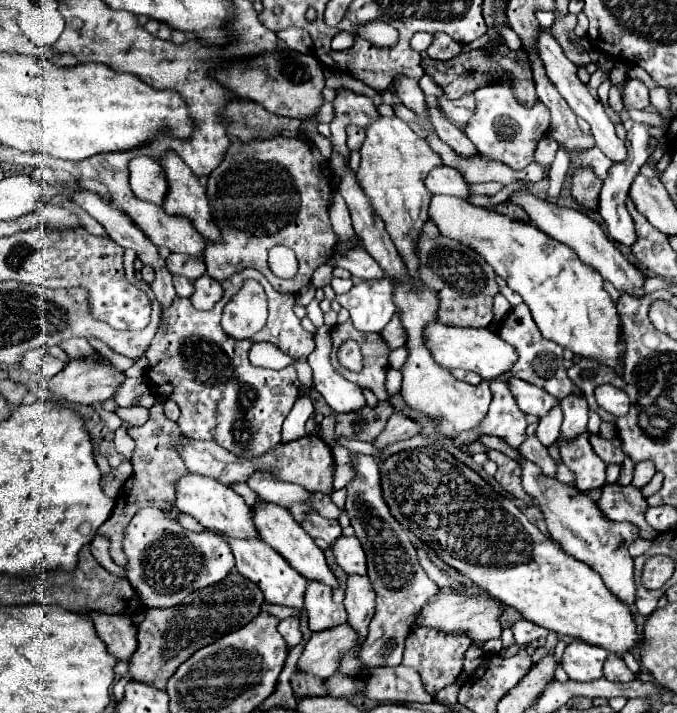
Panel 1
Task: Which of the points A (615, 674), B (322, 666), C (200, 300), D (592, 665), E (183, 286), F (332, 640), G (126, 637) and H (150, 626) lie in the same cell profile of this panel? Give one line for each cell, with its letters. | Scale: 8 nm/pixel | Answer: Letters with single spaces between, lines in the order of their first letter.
A
B F
C
D
E
G
H

